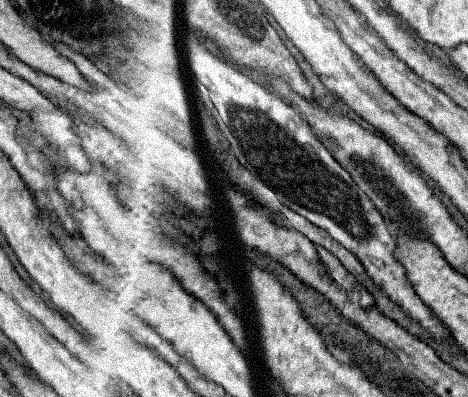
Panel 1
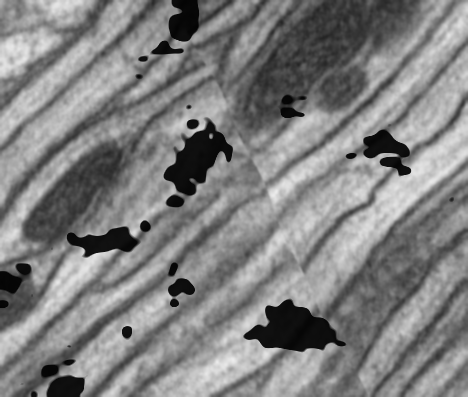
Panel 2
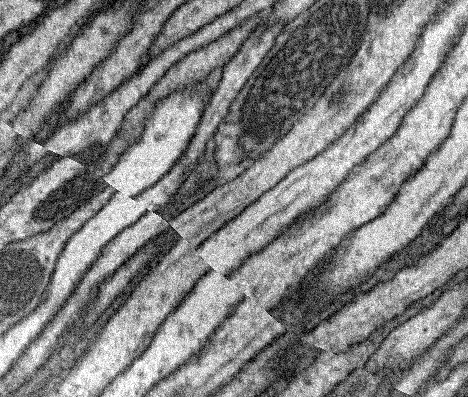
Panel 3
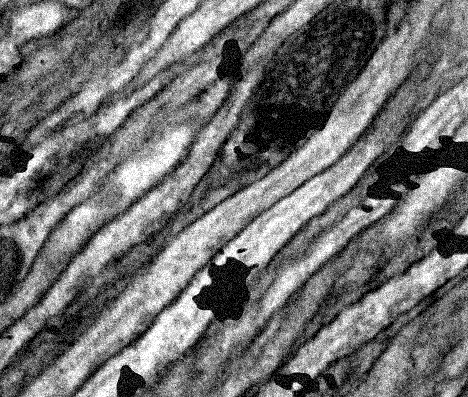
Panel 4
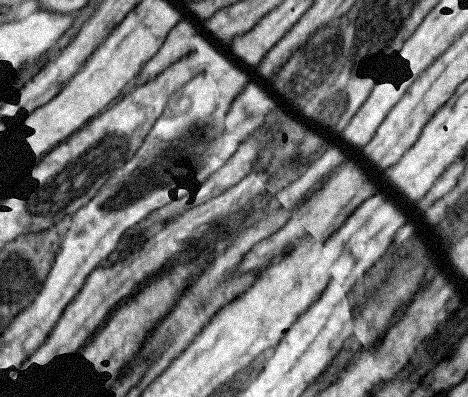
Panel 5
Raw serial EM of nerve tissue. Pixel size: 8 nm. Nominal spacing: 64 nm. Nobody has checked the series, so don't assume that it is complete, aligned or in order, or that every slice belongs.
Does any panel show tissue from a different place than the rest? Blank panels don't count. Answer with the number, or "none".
none

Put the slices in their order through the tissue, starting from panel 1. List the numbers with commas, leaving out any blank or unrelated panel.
1, 5, 2, 3, 4

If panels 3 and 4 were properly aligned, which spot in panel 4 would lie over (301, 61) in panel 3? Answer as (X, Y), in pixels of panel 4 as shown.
(306, 73)

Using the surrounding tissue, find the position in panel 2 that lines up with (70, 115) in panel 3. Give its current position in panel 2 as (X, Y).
(89, 126)

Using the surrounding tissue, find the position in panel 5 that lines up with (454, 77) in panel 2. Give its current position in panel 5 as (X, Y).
(417, 100)

